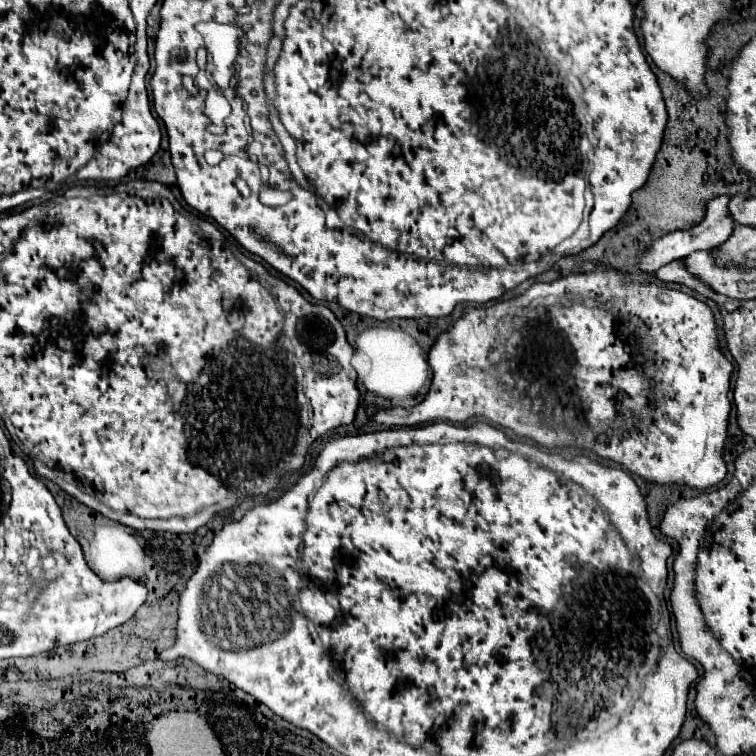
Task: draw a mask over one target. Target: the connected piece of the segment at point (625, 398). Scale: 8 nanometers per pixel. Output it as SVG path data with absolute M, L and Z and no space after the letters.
M597 267L594 272L596 272L598 276L602 276L602 296L598 296L596 300L578 300L578 296L564 296L564 294L558 294L558 282L560 282L562 278L566 278L566 276L564 276L550 283L534 284L526 291L526 294L522 294L520 298L514 298L514 300L508 300L508 302L498 302L498 304L494 304L494 306L490 306L490 308L478 308L478 310L482 310L482 314L478 314L478 310L476 310L475 307L467 307L462 314L462 318L460 318L458 322L454 322L452 330L448 330L448 332L444 332L444 334L438 336L436 344L432 346L432 350L430 350L430 354L428 354L428 362L430 362L434 374L432 374L430 392L428 392L428 396L424 398L424 402L418 404L418 406L414 406L414 408L384 408L384 410L378 410L378 412L372 416L372 420L378 422L378 424L386 424L386 426L416 426L416 424L434 422L434 420L466 422L466 420L472 420L472 418L482 418L482 420L486 420L486 422L490 422L490 424L496 424L496 426L502 426L502 428L512 430L512 432L514 432L516 436L520 436L520 438L532 438L534 442L538 442L540 446L546 446L546 448L562 448L562 446L576 446L576 444L580 444L580 446L584 446L584 448L594 450L594 452L596 452L598 456L602 456L602 458L610 458L610 460L614 460L614 462L620 462L624 468L628 468L630 472L634 472L634 474L638 474L638 476L642 476L644 480L650 480L650 482L658 482L658 484L678 482L678 484L682 484L682 486L692 486L692 488L708 488L708 486L718 484L718 482L724 480L724 476L726 476L726 464L724 464L724 460L722 460L722 448L724 448L724 440L726 440L726 432L728 432L728 416L730 416L728 390L730 390L732 362L728 362L728 360L724 358L724 354L718 350L716 324L714 324L712 310L710 310L704 302L700 302L700 300L696 300L696 298L692 298L692 296L688 296L688 294L684 294L684 292L680 292L680 290L664 288L662 284L648 284L648 286L634 284L634 282L628 282L626 276L622 276L622 274L614 272L614 270L600 270L600 267Z

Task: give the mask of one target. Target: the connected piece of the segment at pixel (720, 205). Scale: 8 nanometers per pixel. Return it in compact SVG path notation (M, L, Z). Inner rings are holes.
M718 196L714 200L708 202L708 210L706 210L706 216L700 224L688 228L688 230L678 230L678 232L670 232L658 240L654 240L638 258L636 258L636 268L640 272L656 272L660 266L672 262L672 260L678 260L678 258L686 258L688 254L696 252L696 250L710 250L710 248L716 248L720 246L722 242L728 240L728 234L732 234L734 230L734 222L730 218L730 212L726 210L728 208L728 200L730 196Z

